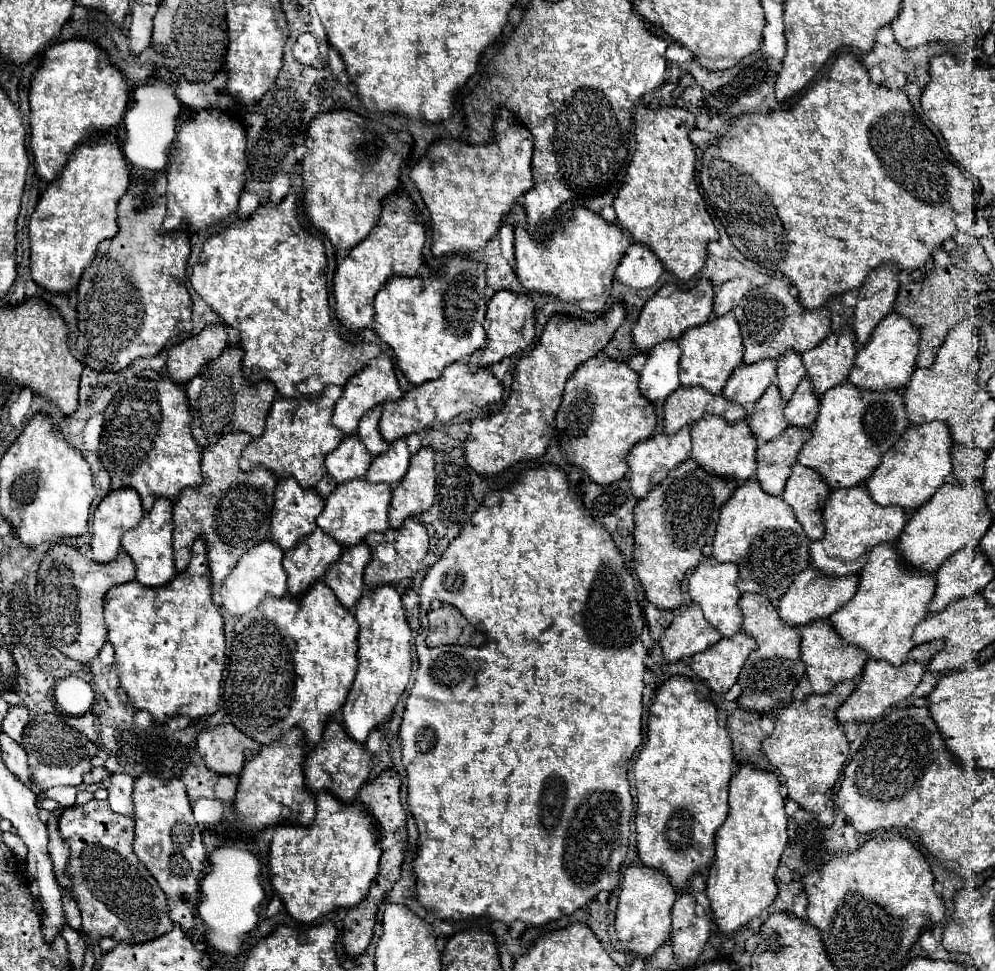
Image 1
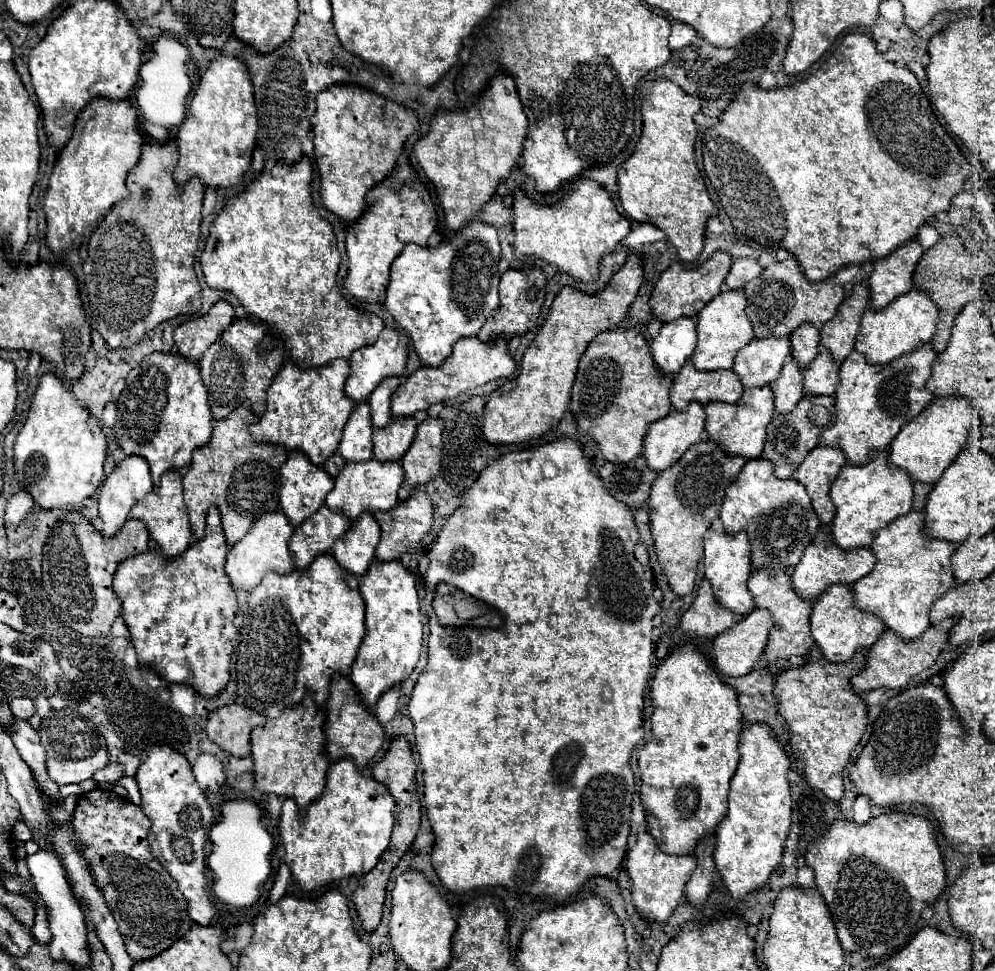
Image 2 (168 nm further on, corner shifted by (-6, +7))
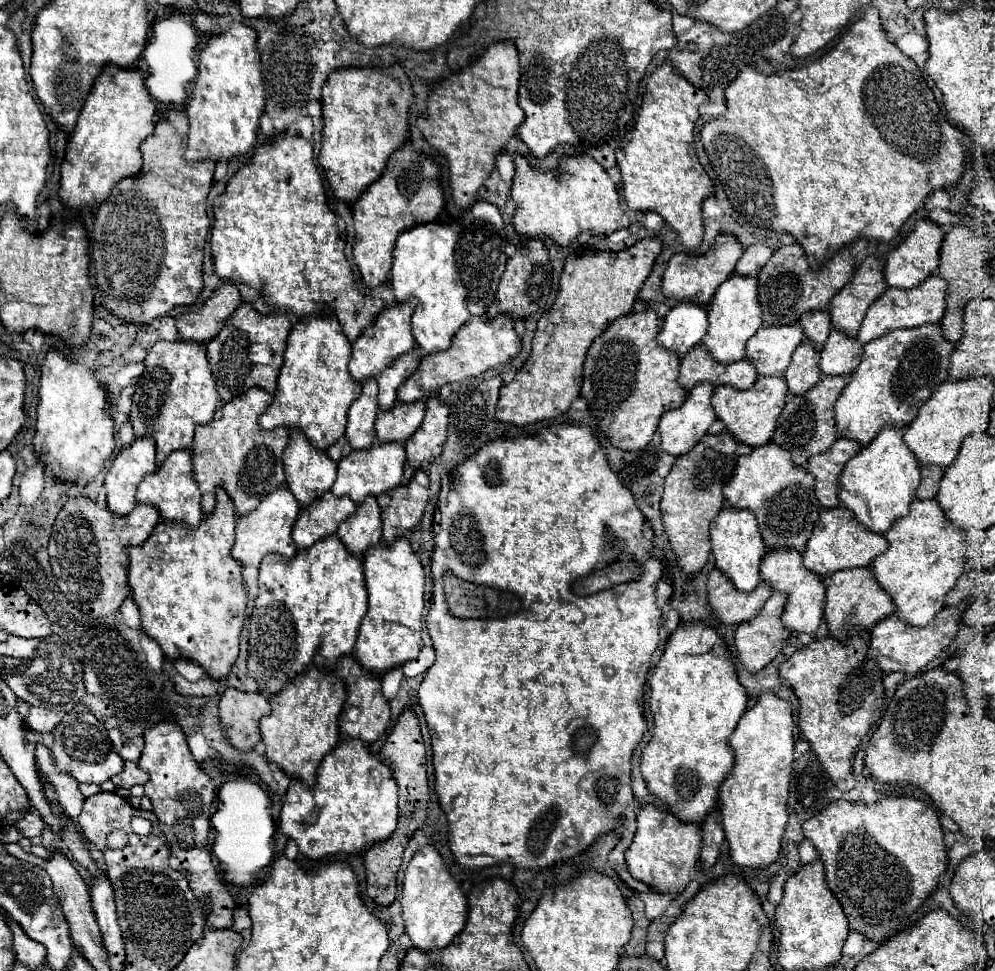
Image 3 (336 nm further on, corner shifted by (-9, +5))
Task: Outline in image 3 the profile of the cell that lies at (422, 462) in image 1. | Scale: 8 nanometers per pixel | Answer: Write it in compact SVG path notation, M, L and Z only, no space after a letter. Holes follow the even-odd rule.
M433 396L431 400L427 400L423 424L419 426L415 436L411 436L411 440L407 440L405 444L405 450L407 450L405 476L403 476L405 486L411 482L411 476L419 468L435 462L441 456L441 450L447 438L447 426L449 426L449 408L447 404L441 404Z

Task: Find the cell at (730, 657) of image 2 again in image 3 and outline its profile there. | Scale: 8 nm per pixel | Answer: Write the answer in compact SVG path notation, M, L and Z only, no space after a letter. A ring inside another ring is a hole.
M773 592L755 618L737 626L735 652L747 672L759 672L781 652L785 644L785 626L781 624L783 606L785 596Z

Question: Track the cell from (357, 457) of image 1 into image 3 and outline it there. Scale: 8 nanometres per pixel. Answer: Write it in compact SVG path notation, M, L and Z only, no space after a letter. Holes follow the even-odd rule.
M375 378L363 384L361 396L351 404L347 418L345 438L349 440L353 450L367 450L375 440L375 418L377 418L377 382Z

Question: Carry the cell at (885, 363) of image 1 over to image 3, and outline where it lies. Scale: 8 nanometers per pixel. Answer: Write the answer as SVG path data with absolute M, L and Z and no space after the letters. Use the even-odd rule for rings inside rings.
M931 274L927 276L919 286L911 290L901 290L901 288L887 288L887 292L875 300L863 318L863 324L859 328L857 340L861 344L867 344L875 338L885 336L891 330L901 330L901 328L919 328L923 324L939 324L945 312L945 286L947 282L941 280L939 276Z

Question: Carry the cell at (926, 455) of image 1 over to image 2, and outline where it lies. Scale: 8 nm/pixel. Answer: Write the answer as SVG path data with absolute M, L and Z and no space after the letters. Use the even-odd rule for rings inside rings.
M948 396L934 398L916 418L902 426L898 436L890 444L890 464L904 468L912 480L934 484L942 472L952 464L952 460L960 454L966 444L968 430L978 424L976 406L972 406L970 398L964 396Z

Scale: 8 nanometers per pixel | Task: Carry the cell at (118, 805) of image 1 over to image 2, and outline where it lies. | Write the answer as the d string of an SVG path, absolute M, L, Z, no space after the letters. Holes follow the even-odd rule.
M124 752L118 754L118 762L126 766L126 774L128 774L128 776L134 776L136 770L138 770L138 764L140 764L140 760L138 760L136 756L132 756L132 754L124 754Z

